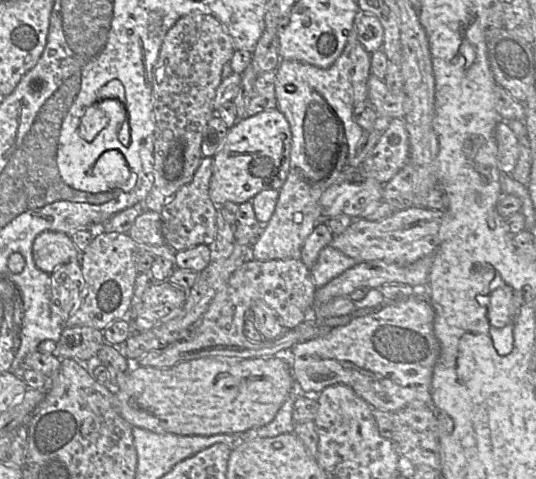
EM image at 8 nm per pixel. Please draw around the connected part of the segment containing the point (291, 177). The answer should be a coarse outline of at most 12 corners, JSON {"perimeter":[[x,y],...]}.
{"perimeter":[[350,51],[281,60],[289,172],[253,259],[300,258],[363,134]]}

